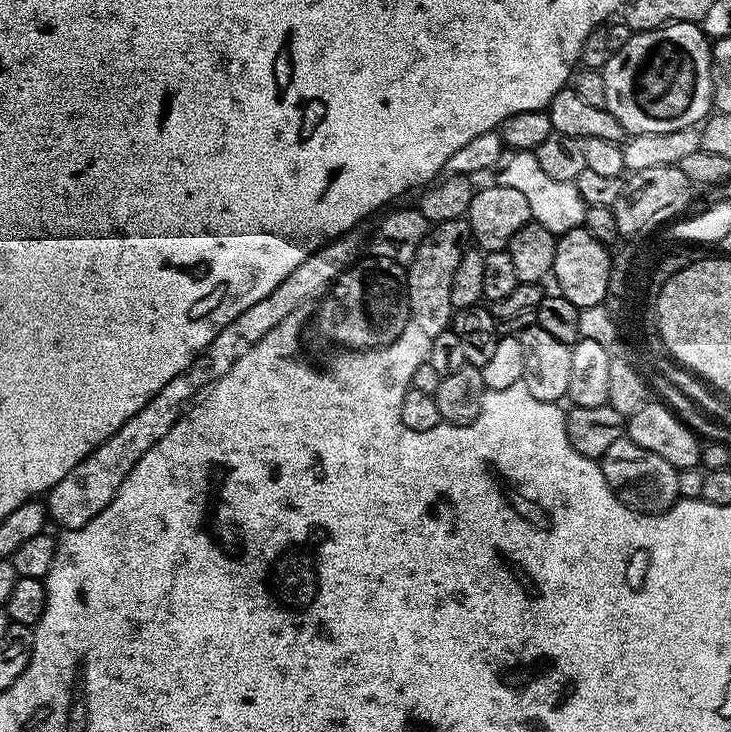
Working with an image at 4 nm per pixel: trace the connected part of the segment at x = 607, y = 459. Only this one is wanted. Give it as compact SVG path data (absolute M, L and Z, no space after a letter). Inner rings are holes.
M623 439L610 445L610 450L601 456L599 461L606 482L614 490L617 498L635 512L664 512L681 499L678 490L679 471L666 458L658 458L658 454L650 454L633 440Z

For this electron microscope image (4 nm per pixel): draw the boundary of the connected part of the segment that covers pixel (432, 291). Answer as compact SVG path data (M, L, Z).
M454 218L429 227L424 239L416 245L416 253L407 261L408 314L411 327L422 330L425 338L449 331L454 315L450 302L450 282L454 282L454 270L462 262L462 254L470 251L472 231L465 218Z

